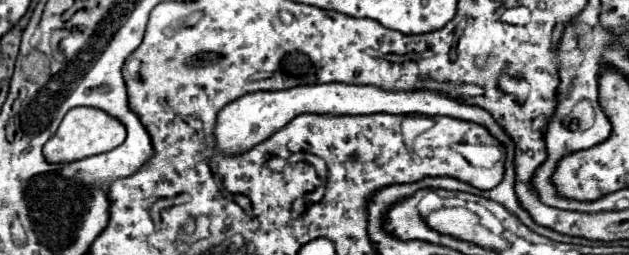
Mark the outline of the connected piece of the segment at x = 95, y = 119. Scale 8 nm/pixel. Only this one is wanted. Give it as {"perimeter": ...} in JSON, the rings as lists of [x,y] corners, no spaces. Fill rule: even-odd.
{"perimeter":[[[74,107],[66,113],[58,133],[44,145],[44,157],[48,161],[78,161],[82,157],[112,151],[114,147],[122,145],[124,139],[126,139],[126,127],[122,125],[120,119],[108,115],[102,109]]]}

